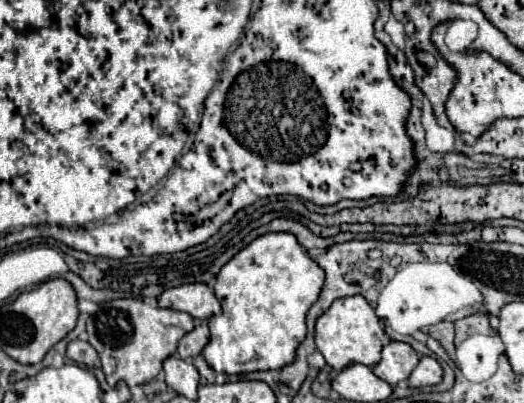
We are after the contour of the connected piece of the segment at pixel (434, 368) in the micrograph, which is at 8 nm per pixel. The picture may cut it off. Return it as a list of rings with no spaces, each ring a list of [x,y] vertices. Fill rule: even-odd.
[[[422,357],[416,369],[408,377],[410,387],[426,387],[426,385],[436,385],[440,381],[442,381],[442,367],[434,357]]]

